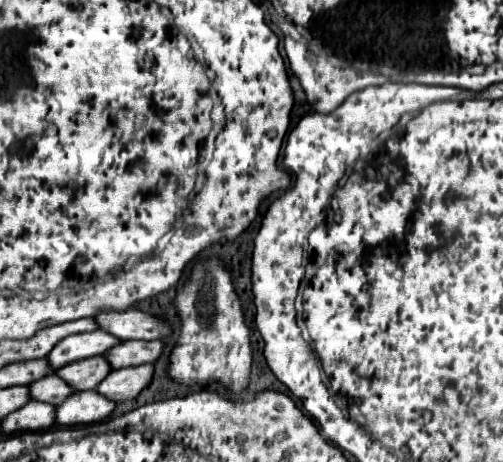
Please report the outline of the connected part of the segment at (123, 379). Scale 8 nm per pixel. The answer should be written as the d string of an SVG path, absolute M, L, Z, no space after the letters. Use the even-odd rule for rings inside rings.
M154 364L112 370L100 382L100 386L96 390L114 402L134 400L150 384L152 374L154 374Z

